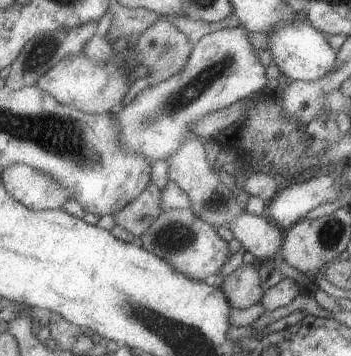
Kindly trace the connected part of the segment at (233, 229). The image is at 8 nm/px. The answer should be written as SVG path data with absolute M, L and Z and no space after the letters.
M240 213L226 228L245 251L255 256L256 261L272 261L274 254L281 250L283 232L269 219L260 215Z

